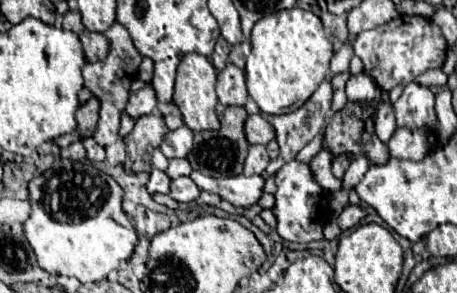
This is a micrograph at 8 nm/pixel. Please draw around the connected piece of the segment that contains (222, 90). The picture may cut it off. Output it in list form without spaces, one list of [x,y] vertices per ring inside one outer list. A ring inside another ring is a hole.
[[[228,63],[224,71],[218,71],[218,83],[216,83],[216,93],[218,101],[222,105],[246,105],[248,91],[244,83],[244,71],[238,69],[236,65]]]

